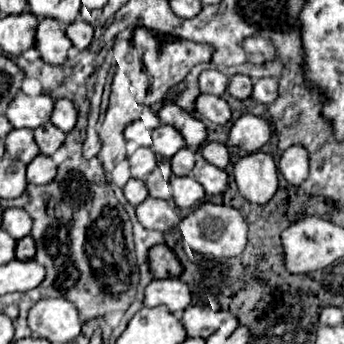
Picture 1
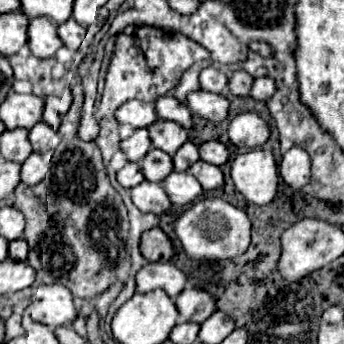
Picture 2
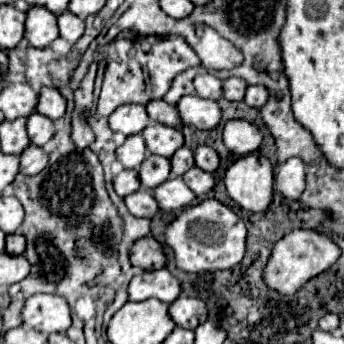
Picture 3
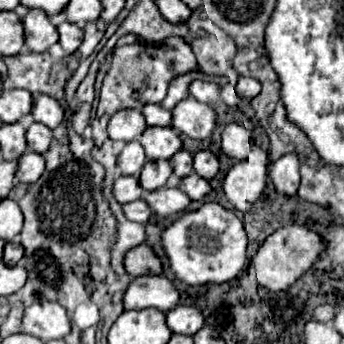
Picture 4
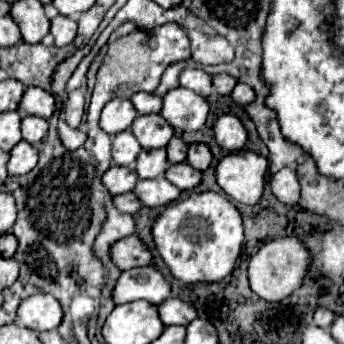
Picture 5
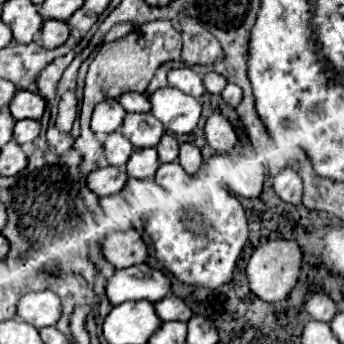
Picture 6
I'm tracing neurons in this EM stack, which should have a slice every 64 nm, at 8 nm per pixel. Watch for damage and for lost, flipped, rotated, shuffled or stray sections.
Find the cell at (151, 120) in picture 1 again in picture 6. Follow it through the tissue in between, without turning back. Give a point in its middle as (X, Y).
(108, 114)

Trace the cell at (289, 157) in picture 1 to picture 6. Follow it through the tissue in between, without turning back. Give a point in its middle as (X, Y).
(288, 186)

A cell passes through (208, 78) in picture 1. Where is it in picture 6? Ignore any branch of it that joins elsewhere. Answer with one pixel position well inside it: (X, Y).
(183, 79)

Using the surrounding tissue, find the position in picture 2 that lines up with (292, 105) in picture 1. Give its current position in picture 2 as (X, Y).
(296, 105)

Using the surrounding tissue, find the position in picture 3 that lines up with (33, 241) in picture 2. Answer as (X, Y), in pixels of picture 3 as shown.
(34, 233)

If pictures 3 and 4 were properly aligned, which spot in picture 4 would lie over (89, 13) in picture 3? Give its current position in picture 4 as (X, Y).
(92, 21)

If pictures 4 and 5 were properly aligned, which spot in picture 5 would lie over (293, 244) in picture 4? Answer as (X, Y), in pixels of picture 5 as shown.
(296, 252)

